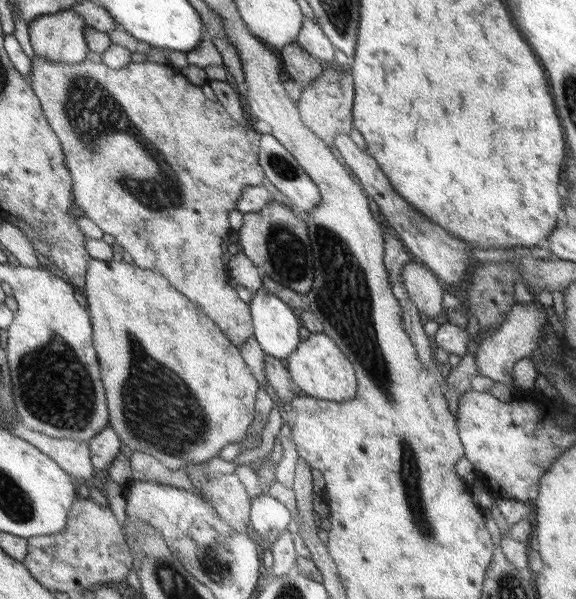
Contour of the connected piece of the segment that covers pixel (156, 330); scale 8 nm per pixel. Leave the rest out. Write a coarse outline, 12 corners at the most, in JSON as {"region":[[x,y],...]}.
{"region":[[88,261],[108,424],[179,472],[259,386],[155,271]]}

